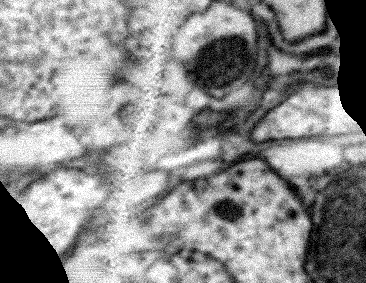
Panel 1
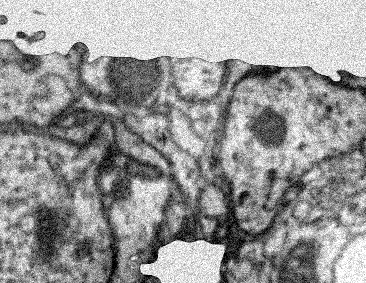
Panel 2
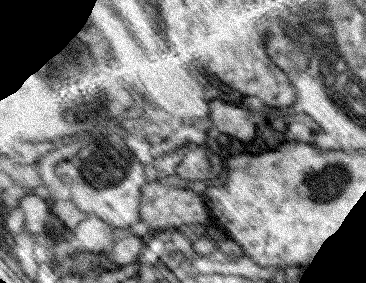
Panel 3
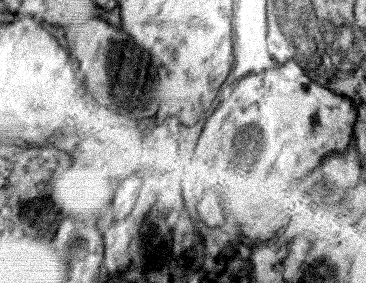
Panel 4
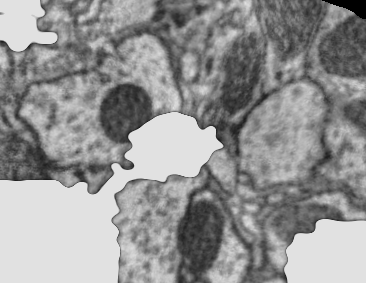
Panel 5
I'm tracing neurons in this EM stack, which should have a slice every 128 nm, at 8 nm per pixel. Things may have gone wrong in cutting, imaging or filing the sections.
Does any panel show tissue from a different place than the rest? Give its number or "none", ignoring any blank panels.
none

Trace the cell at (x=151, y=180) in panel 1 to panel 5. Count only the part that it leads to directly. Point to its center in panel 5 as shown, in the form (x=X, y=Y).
(x=188, y=65)

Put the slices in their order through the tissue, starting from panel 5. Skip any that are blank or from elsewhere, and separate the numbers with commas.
5, 4, 2, 1, 3

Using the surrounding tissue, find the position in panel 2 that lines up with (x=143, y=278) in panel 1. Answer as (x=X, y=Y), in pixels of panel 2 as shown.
(x=302, y=225)

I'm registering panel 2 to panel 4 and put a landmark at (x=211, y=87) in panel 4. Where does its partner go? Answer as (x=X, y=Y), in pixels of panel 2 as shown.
(x=215, y=89)

